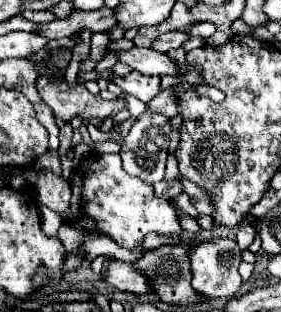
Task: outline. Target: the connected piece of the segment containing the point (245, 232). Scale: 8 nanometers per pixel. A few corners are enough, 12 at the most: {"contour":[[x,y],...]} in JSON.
{"contour":[[251,223],[241,225],[235,239],[247,249],[255,239]]}

